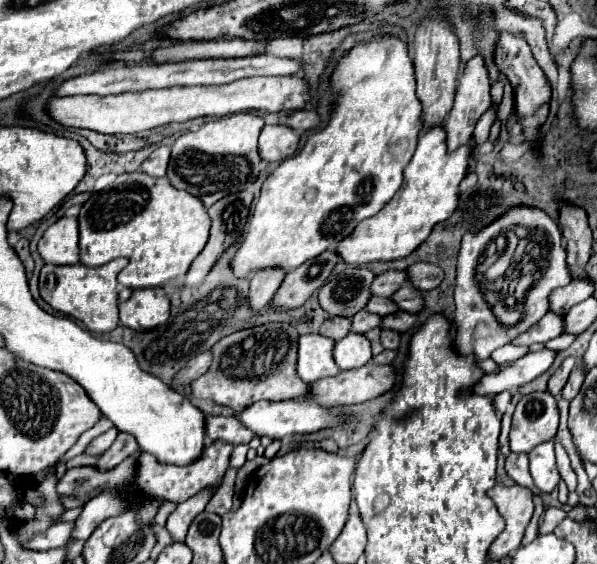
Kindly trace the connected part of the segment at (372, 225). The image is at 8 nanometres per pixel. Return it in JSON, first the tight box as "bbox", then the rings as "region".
{"bbox":[336,126,472,266],"region":[[[436,126],[426,130],[418,138],[416,152],[404,168],[404,182],[400,192],[396,192],[396,196],[374,218],[360,222],[352,236],[340,240],[336,254],[350,266],[362,266],[368,262],[406,258],[410,252],[414,252],[430,236],[432,228],[444,222],[456,210],[458,184],[466,176],[470,152],[472,148],[466,144],[464,148],[448,154],[444,128]]]}

